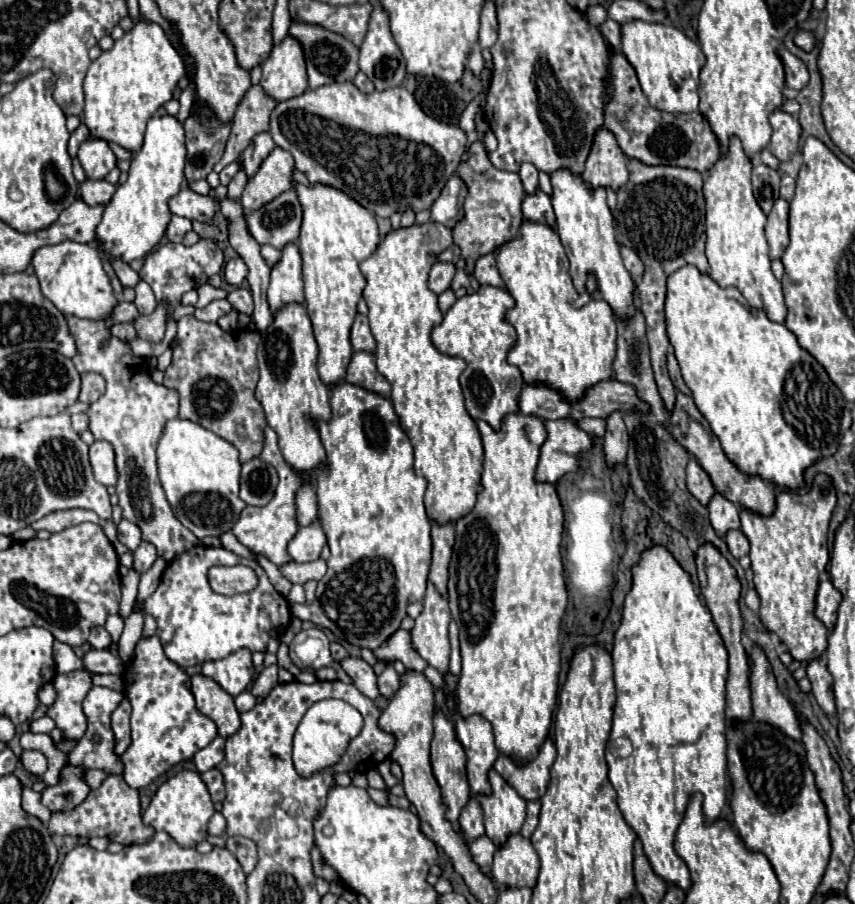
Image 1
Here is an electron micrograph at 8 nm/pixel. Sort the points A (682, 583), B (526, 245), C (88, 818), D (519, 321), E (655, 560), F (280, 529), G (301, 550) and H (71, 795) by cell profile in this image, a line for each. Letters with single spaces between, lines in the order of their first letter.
A E
B D
C
F
G
H

